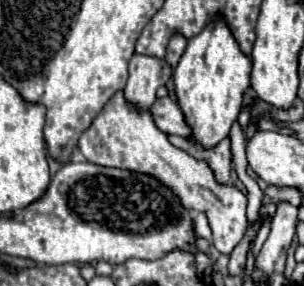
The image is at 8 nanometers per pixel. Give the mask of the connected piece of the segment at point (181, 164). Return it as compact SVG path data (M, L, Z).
M118 90L106 102L96 120L92 120L90 128L82 132L78 138L78 150L92 164L150 174L172 188L184 208L192 212L206 212L212 228L212 244L220 254L230 254L244 238L248 228L246 196L236 186L220 186L204 160L196 160L184 150L172 146L168 136L156 128L150 110L140 110L138 106L130 104L122 90Z

